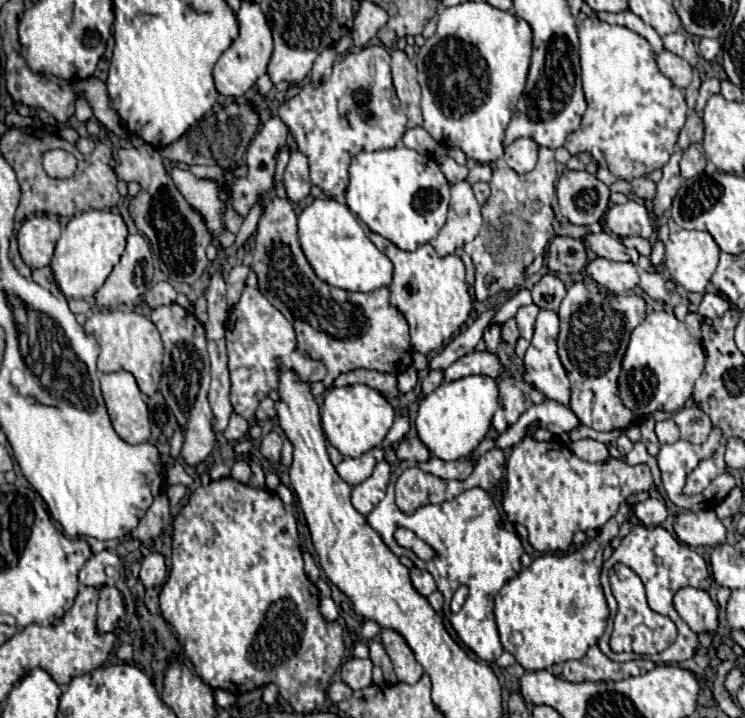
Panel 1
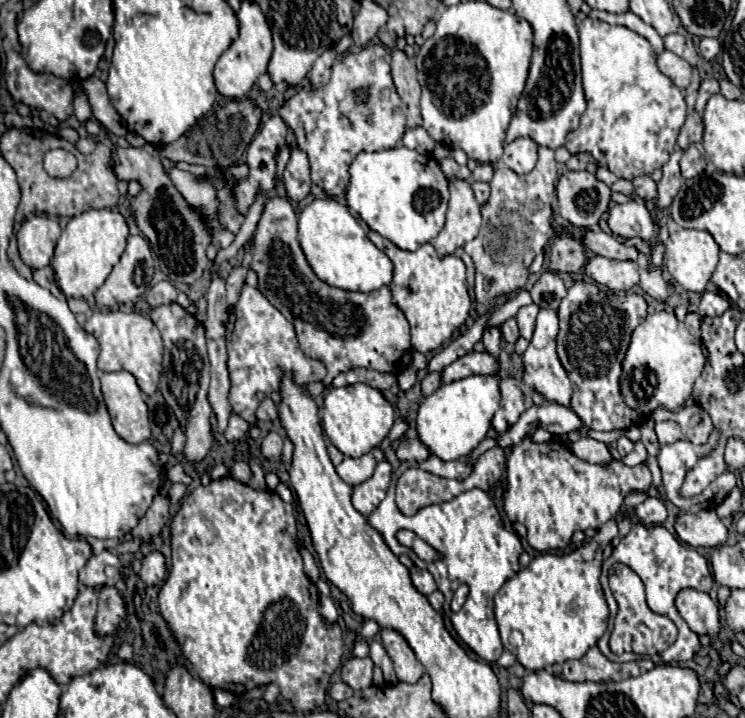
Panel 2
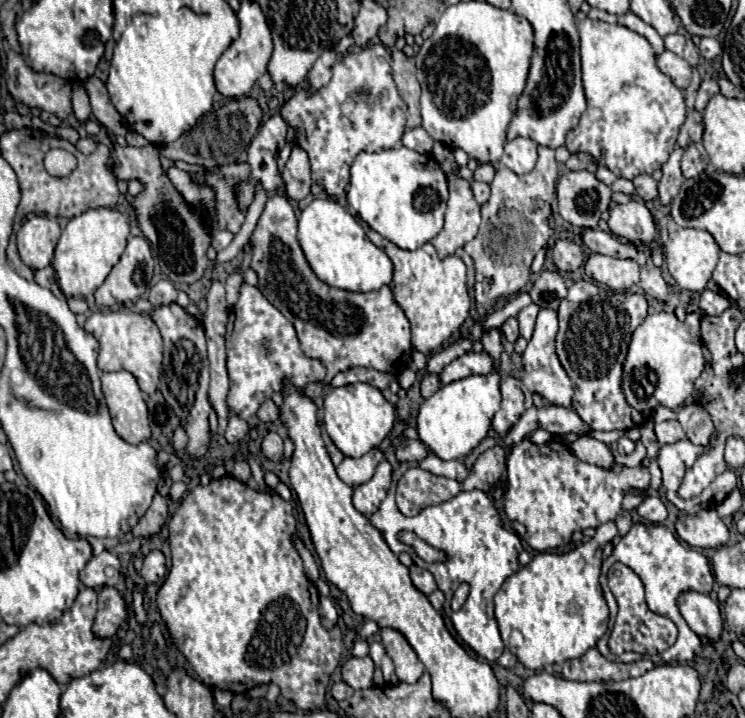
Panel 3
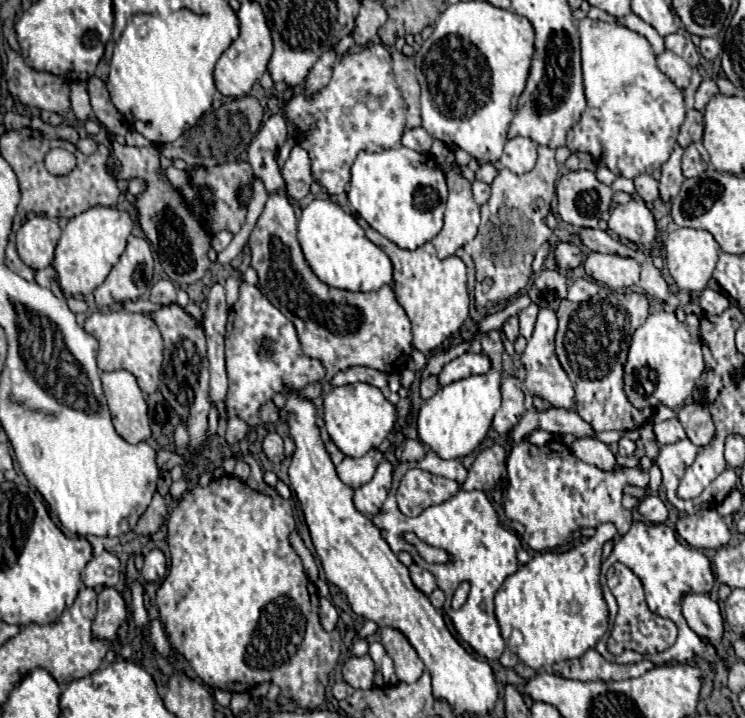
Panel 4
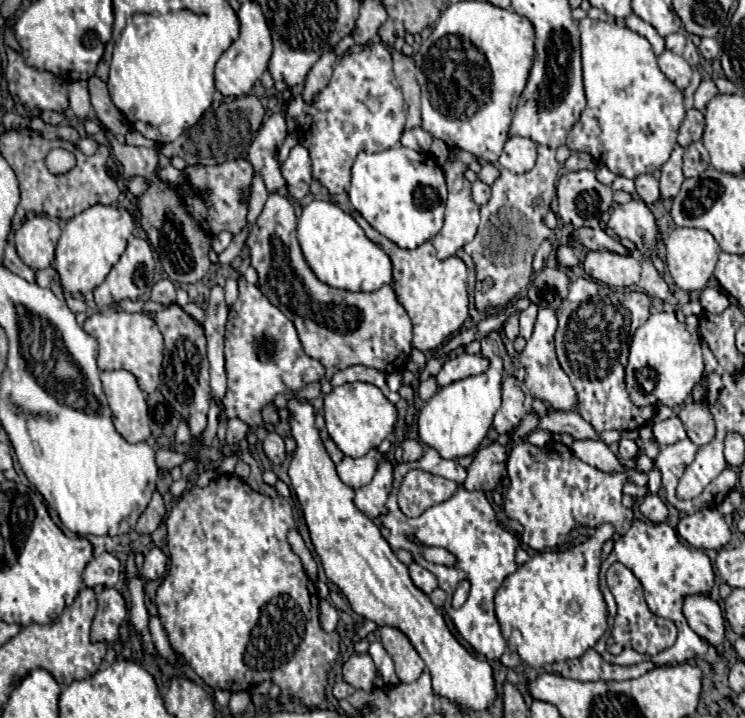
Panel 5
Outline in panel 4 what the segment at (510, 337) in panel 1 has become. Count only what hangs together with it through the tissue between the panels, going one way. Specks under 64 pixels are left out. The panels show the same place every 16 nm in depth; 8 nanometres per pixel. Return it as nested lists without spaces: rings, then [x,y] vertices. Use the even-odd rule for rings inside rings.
[[[510,316],[510,318],[504,322],[502,330],[504,330],[506,338],[508,338],[510,342],[514,342],[514,340],[518,338],[518,316]]]

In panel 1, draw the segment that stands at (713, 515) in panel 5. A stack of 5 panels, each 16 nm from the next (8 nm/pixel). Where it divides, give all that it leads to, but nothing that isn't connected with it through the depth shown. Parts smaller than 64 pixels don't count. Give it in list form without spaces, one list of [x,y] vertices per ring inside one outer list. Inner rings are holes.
[[[714,510],[680,514],[674,522],[678,538],[688,546],[718,546],[726,542],[726,528]]]

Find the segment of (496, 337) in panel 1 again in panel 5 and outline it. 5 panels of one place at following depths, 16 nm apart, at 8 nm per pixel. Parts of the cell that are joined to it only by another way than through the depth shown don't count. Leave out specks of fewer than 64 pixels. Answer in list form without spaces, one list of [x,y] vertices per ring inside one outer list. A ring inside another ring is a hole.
[[[499,331],[490,332],[486,338],[480,340],[482,355],[491,359],[486,372],[440,388],[418,414],[420,440],[444,458],[460,458],[474,454],[484,440],[488,428],[492,426],[492,418],[500,408],[500,382],[504,372],[502,356],[497,352],[498,348],[503,348],[500,340],[502,338]]]

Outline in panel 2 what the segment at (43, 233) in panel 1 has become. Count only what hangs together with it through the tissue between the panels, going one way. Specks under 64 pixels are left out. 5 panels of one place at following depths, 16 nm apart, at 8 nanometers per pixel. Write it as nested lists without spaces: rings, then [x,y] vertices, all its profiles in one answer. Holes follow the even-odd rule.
[[[32,216],[22,224],[16,238],[18,252],[24,264],[32,270],[46,268],[52,260],[54,246],[60,238],[60,226],[48,216]]]

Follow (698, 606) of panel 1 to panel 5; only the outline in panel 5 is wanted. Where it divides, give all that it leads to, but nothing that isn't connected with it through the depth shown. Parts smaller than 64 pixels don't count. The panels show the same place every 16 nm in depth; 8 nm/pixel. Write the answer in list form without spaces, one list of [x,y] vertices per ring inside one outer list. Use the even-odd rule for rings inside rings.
[[[706,594],[688,596],[684,600],[684,616],[686,616],[690,628],[700,638],[704,638],[708,644],[718,646],[724,642],[726,630],[724,630],[722,610],[720,610],[718,602],[714,602]]]

